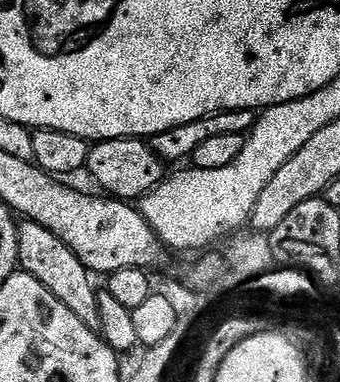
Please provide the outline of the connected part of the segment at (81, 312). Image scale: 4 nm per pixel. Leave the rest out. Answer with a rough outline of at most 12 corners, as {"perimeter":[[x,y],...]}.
{"perimeter":[[23,219],[18,268],[98,330],[91,270],[53,231]]}

